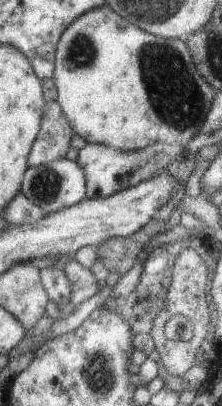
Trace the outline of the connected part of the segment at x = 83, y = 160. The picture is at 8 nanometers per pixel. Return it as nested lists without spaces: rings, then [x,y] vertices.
[[[153,142],[143,150],[121,152],[109,146],[97,143],[88,143],[79,150],[77,164],[83,170],[86,178],[86,198],[109,197],[117,192],[137,186],[159,172],[169,168],[169,164],[181,156],[181,145],[161,144]]]

